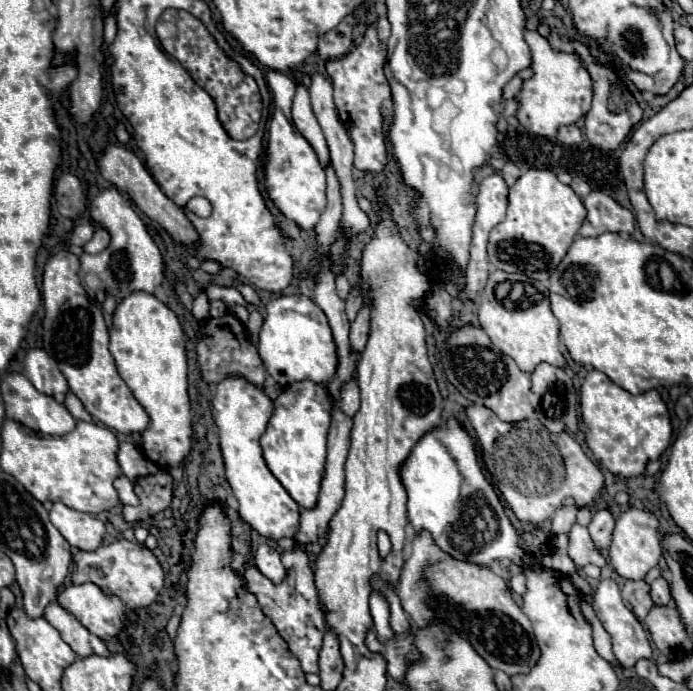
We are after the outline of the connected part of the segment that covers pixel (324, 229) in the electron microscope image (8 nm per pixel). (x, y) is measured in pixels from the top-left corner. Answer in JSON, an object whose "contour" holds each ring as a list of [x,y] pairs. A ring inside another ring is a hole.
{"contour":[[[328,163],[326,165],[326,177],[328,177],[328,207],[322,213],[318,225],[316,225],[316,233],[318,233],[318,243],[320,243],[320,251],[322,255],[328,251],[328,247],[334,243],[334,231],[340,223],[342,217],[342,185],[338,183],[334,165]]]}

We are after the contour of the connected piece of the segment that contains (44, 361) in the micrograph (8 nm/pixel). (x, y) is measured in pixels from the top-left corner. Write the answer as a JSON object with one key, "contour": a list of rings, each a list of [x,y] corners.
{"contour":[[[44,349],[28,351],[24,369],[24,375],[40,393],[54,397],[58,403],[64,403],[68,393],[66,377],[58,371],[58,367],[54,367],[54,359],[50,359],[50,355],[46,355]]]}

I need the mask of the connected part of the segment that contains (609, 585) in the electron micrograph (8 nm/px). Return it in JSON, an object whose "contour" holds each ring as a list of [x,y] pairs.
{"contour":[[[602,579],[598,583],[598,587],[594,589],[594,603],[592,605],[594,605],[594,611],[596,611],[598,619],[602,621],[604,629],[612,637],[612,651],[614,651],[614,655],[616,655],[620,665],[634,667],[640,659],[650,659],[652,657],[652,647],[650,647],[648,631],[642,627],[638,617],[622,603],[622,595],[620,595],[620,589],[618,589],[616,581]]]}

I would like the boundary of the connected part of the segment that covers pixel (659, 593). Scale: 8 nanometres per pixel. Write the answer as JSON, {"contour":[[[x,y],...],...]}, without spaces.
{"contour":[[[658,577],[652,585],[650,585],[650,595],[654,605],[668,605],[670,603],[670,585],[664,577]]]}

